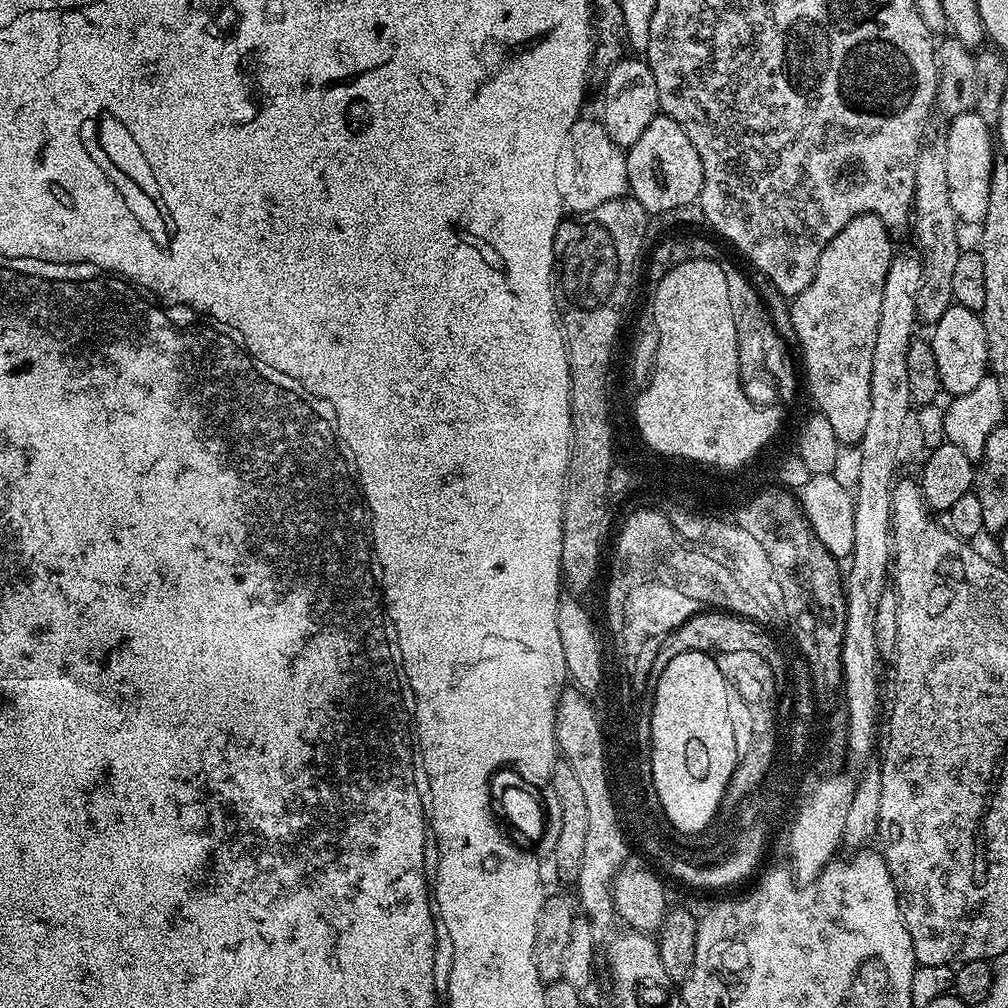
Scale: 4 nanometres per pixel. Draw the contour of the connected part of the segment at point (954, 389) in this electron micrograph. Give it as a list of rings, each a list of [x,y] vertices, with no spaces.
[[[953,303],[951,308],[938,318],[931,329],[930,343],[934,350],[934,358],[938,362],[938,378],[940,387],[949,397],[961,396],[974,390],[982,378],[989,375],[988,355],[986,354],[986,330],[982,330],[980,313],[971,312]]]

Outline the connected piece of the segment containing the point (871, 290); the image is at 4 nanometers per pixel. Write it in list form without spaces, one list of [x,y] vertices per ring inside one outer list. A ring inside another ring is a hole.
[[[859,216],[848,223],[822,250],[818,266],[810,286],[802,290],[790,304],[795,343],[800,343],[804,355],[802,380],[808,383],[808,392],[817,404],[819,415],[834,426],[834,434],[841,445],[859,445],[866,434],[866,422],[870,419],[870,370],[874,366],[874,338],[878,335],[878,313],[882,310],[882,286],[886,286],[886,274],[894,255],[893,237],[876,216]]]

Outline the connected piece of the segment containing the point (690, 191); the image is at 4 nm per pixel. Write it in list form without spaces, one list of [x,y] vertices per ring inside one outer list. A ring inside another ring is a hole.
[[[657,114],[642,130],[642,138],[626,152],[628,192],[649,214],[674,210],[677,206],[697,203],[702,190],[702,158],[694,150],[694,142],[686,138],[686,130],[674,118]]]

